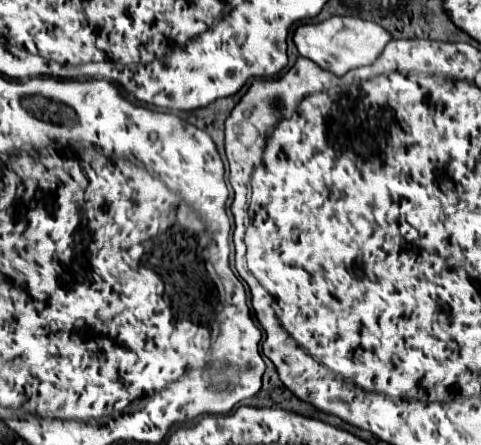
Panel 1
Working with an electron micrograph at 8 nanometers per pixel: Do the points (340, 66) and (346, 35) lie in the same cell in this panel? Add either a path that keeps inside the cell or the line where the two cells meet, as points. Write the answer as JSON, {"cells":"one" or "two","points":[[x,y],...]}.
{"cells":"one","points":[[340,50]]}

